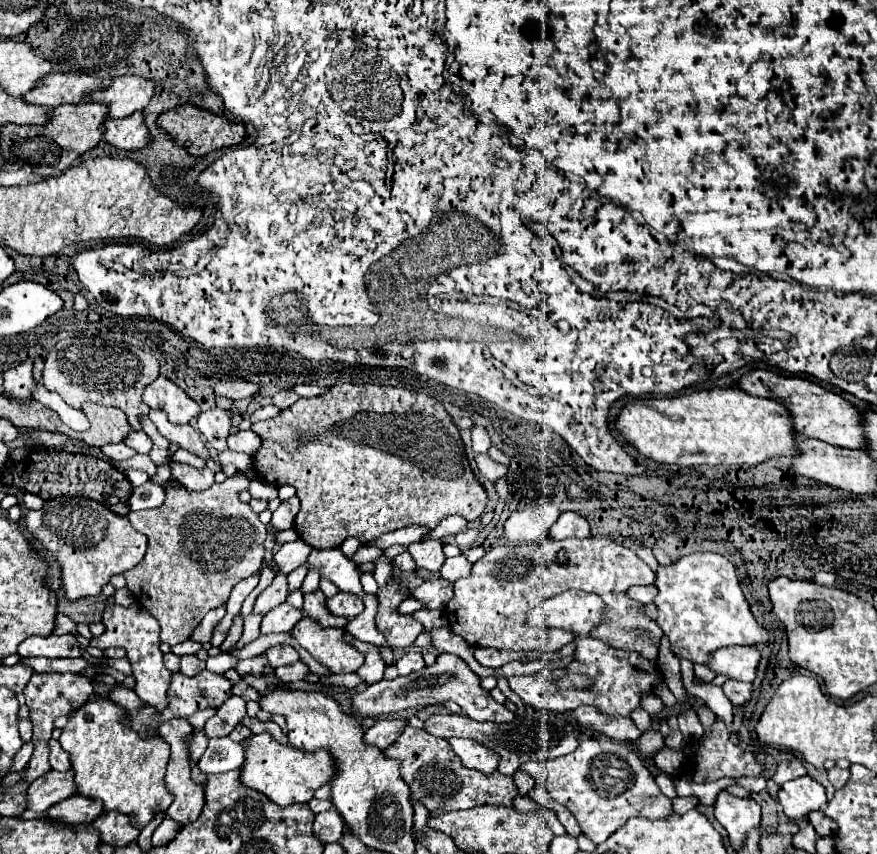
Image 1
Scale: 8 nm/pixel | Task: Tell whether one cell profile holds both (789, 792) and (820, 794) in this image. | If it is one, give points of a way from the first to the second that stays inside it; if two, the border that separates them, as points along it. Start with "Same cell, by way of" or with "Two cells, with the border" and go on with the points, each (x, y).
Same cell, by way of (803, 802)

